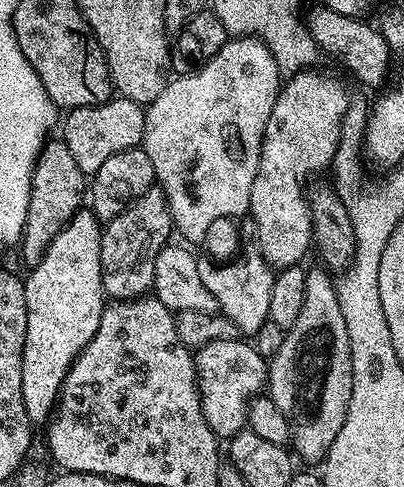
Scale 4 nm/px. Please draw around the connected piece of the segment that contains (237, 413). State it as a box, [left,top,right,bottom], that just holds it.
[196,339,267,438]

